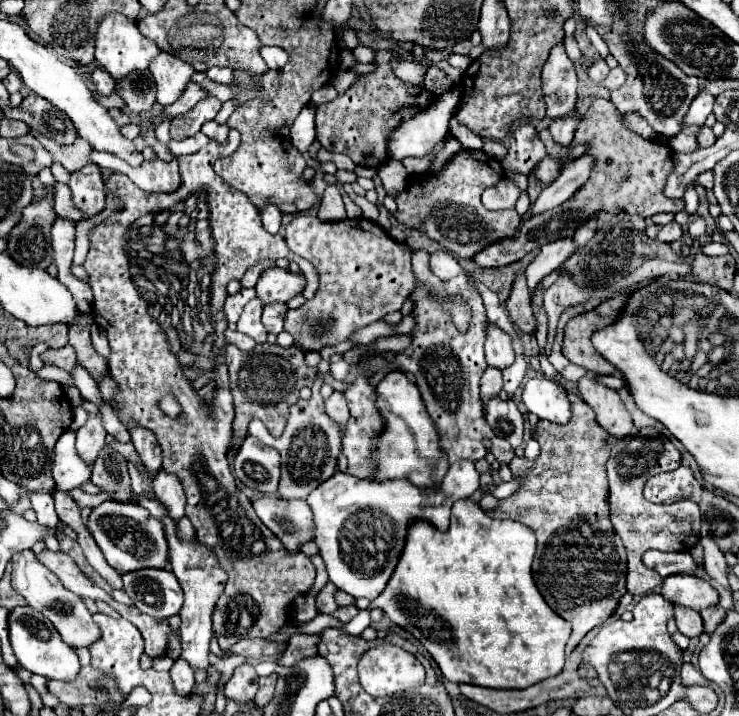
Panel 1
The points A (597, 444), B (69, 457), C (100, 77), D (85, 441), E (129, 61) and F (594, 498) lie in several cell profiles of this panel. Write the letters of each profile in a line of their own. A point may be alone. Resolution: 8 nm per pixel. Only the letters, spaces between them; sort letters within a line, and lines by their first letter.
A F
B
C
D
E

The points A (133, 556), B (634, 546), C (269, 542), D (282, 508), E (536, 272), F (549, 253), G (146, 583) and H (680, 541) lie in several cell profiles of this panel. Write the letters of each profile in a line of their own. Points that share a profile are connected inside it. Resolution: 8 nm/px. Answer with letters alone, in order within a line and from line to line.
A
B H
C
D
E F
G

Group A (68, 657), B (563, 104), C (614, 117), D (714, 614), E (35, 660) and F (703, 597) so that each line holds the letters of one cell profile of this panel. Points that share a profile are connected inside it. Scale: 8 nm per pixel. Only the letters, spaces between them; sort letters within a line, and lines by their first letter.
A E
B
C
D
F

